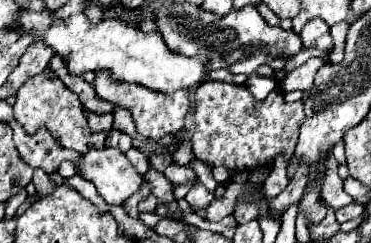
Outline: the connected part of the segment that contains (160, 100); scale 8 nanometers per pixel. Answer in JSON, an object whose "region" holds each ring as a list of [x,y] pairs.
{"region":[[[104,71],[96,73],[96,93],[104,101],[110,101],[110,103],[120,105],[120,107],[128,107],[132,111],[138,133],[144,137],[156,139],[156,141],[162,139],[164,135],[174,135],[180,129],[184,129],[186,115],[192,111],[192,101],[188,99],[186,89],[180,89],[174,95],[164,95],[164,93],[152,91],[152,89],[146,89],[146,87],[140,87],[134,83],[114,83],[110,79],[110,75],[104,75]]]}

